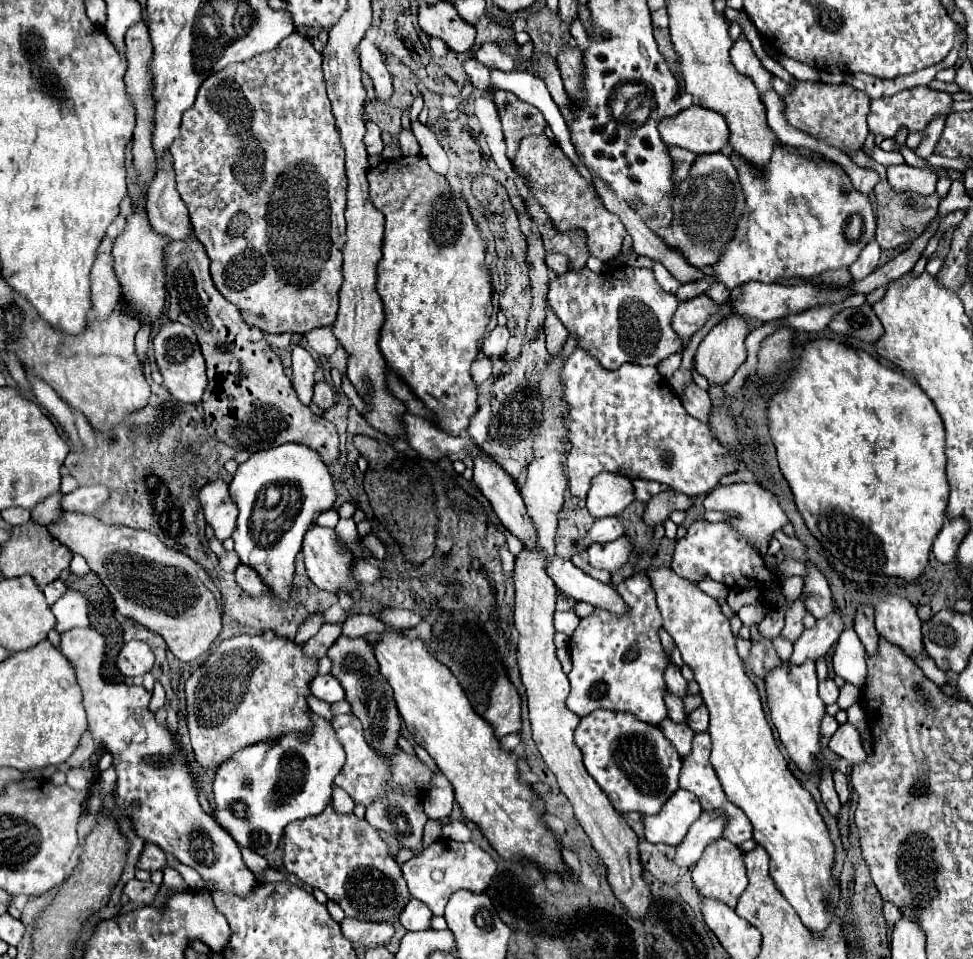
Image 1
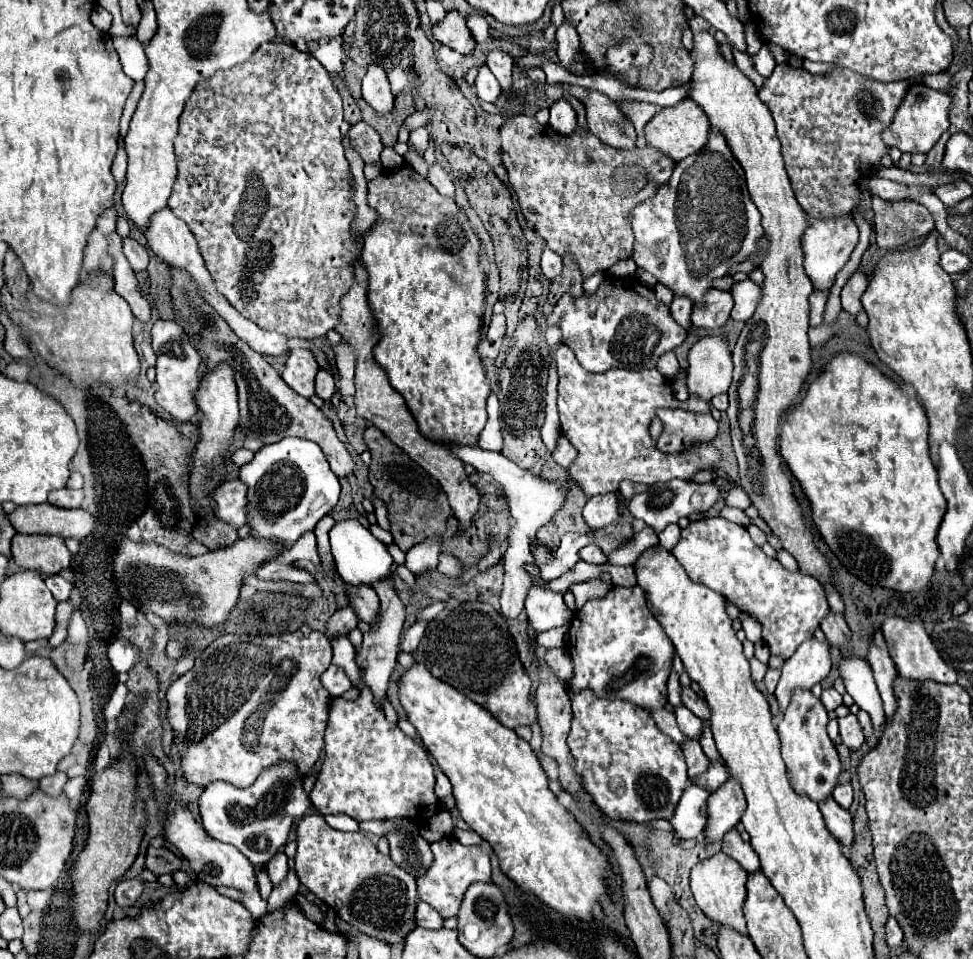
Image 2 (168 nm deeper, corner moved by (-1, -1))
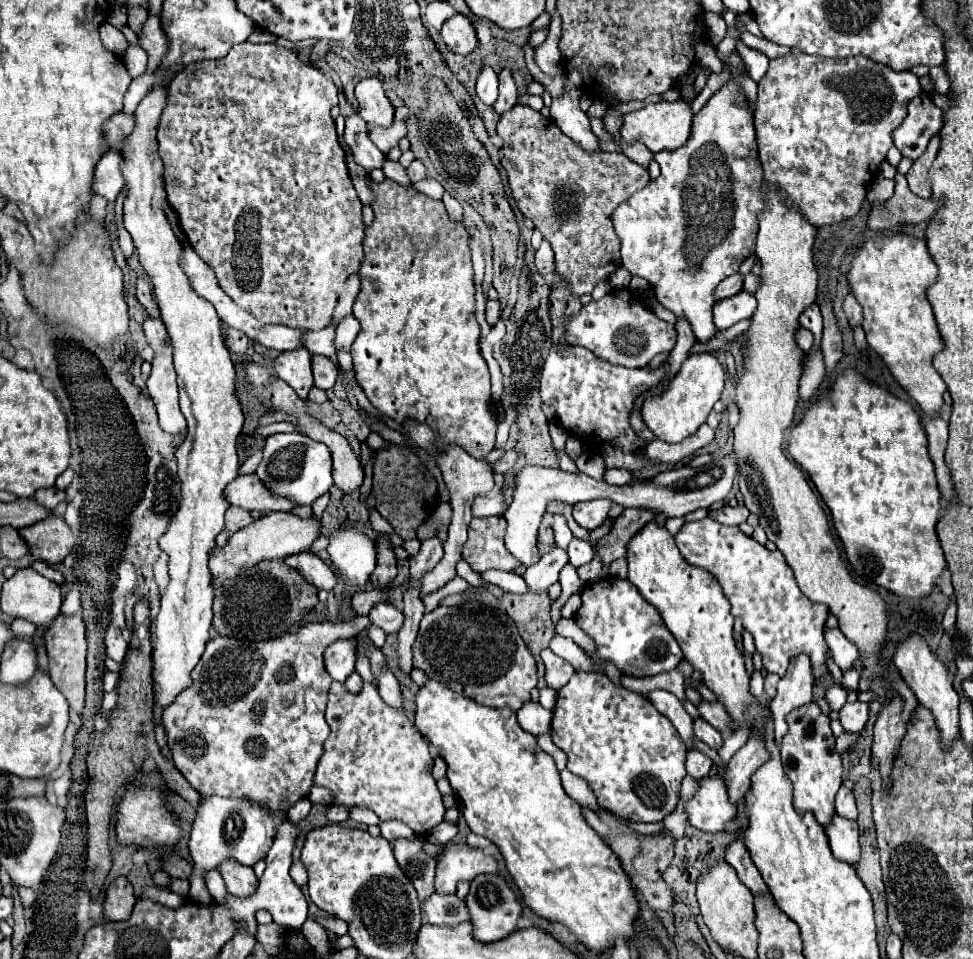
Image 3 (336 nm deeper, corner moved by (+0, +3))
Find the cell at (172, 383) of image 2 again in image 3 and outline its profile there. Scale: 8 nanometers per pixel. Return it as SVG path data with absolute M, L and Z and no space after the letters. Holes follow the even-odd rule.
M146 319L144 321L144 333L146 333L146 341L148 345L154 349L154 359L152 359L152 373L146 381L148 385L148 393L156 405L158 411L158 419L160 419L160 427L168 433L180 433L186 429L186 419L178 407L178 385L176 385L176 371L172 365L172 357L174 357L174 347L172 341L168 337L168 331L162 323L162 319Z

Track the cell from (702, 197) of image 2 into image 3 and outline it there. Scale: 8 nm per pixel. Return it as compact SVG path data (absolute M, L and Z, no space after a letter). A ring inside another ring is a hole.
M736 51L726 57L726 63L732 69L732 79L704 105L700 113L694 115L688 143L678 151L662 151L656 155L662 169L660 177L618 205L612 215L614 229L622 239L622 265L632 275L644 277L654 287L656 299L666 309L676 317L686 317L696 339L702 343L710 341L716 333L712 321L712 291L722 279L738 273L740 263L754 253L758 233L756 215L764 209L764 199L760 195L762 169L758 161L752 107L738 85L738 75L744 71L744 63Z

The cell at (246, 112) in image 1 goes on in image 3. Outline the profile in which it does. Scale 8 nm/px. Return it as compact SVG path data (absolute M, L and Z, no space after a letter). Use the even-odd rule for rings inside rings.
M244 41L224 57L216 61L200 61L188 65L180 75L176 75L168 87L168 107L162 113L158 127L158 143L160 155L164 161L166 175L166 195L168 203L178 215L178 223L190 245L198 251L198 255L208 263L220 287L248 313L252 313L262 323L286 325L294 329L324 329L332 321L334 307L338 303L340 293L344 291L344 283L352 273L358 273L362 263L362 239L364 239L364 221L362 221L362 203L348 175L348 167L344 161L344 151L336 137L336 125L330 115L330 109L338 105L338 87L326 79L316 67L304 63L298 53L292 49L280 47L276 43L250 43Z

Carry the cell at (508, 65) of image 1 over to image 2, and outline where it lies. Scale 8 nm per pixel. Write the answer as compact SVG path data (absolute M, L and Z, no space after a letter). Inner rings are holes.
M491 51L487 55L487 67L491 69L491 73L497 77L497 81L501 83L503 93L511 91L511 73L513 73L513 57L507 55L505 51Z

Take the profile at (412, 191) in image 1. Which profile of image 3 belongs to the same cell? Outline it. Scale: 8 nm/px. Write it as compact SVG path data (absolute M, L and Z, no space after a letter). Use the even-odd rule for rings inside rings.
M384 179L380 183L376 181L368 181L372 193L374 193L374 221L370 227L366 227L366 237L364 237L364 261L360 265L360 293L354 301L354 317L360 321L362 329L356 337L356 341L352 343L352 359L354 359L354 373L356 373L356 381L362 387L362 391L366 393L366 397L372 401L372 405L376 409L380 409L382 413L386 413L388 417L392 417L394 421L402 423L404 419L414 419L418 423L426 423L432 431L436 431L444 441L448 443L456 443L460 445L468 455L480 459L486 453L490 453L494 449L496 443L496 417L490 413L490 373L488 373L488 365L480 355L478 349L478 339L480 339L480 325L476 321L474 309L476 309L476 285L474 285L474 271L472 271L472 259L470 259L470 247L468 247L468 231L464 227L464 223L460 221L452 221L444 209L442 201L436 201L420 191L416 191L414 187L402 187L400 183L392 181L392 179Z

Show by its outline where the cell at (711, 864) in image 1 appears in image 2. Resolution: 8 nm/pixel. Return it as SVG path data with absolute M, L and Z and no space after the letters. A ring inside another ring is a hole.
M723 851L697 863L691 869L691 891L693 891L693 897L699 905L699 909L711 921L725 925L725 927L733 927L741 935L747 935L745 917L743 917L743 903L745 903L745 895L747 895L745 883L747 883L747 873L739 867L737 861L729 859L729 855L725 855Z

